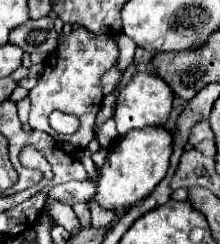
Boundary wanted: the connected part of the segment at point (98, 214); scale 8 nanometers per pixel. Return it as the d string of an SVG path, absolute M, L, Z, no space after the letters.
M94 201L89 202L88 207L91 211L91 226L93 227L108 226L115 219L114 211L105 210Z

